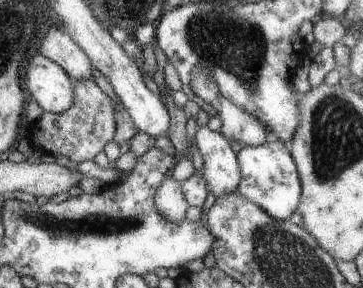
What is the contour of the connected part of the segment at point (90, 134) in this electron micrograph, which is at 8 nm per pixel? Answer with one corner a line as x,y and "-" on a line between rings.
92,79
73,81
73,105
62,114
43,112
41,117
29,129
32,146
44,152
45,158
50,159
56,154
62,154
74,162
93,159
104,146
113,140
115,133
115,104

